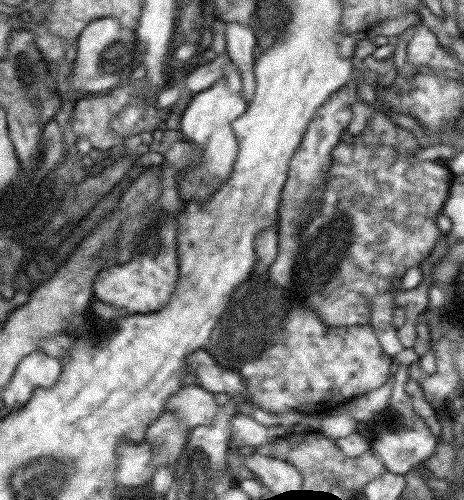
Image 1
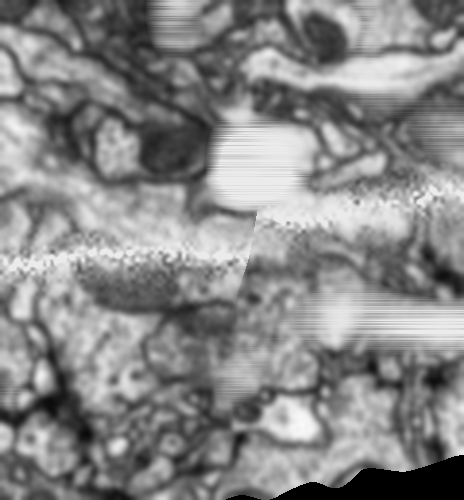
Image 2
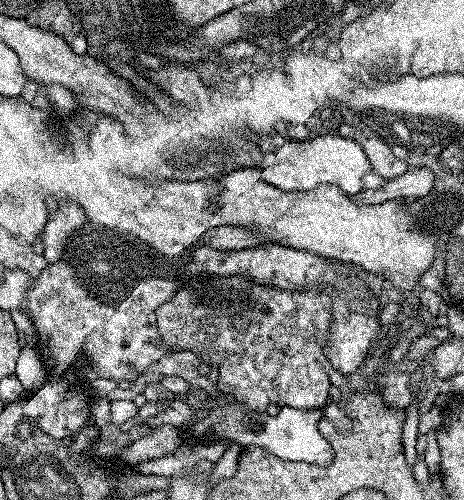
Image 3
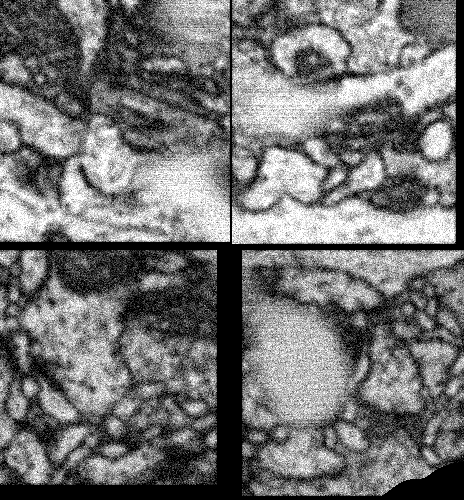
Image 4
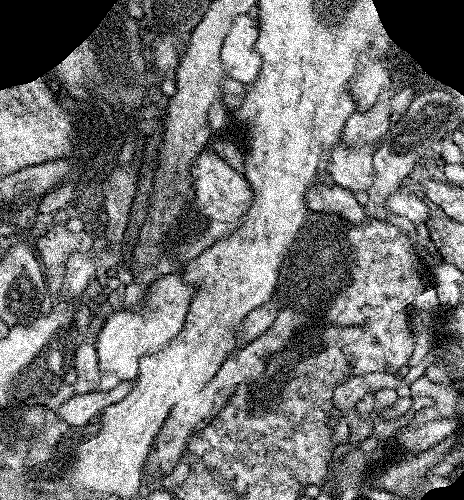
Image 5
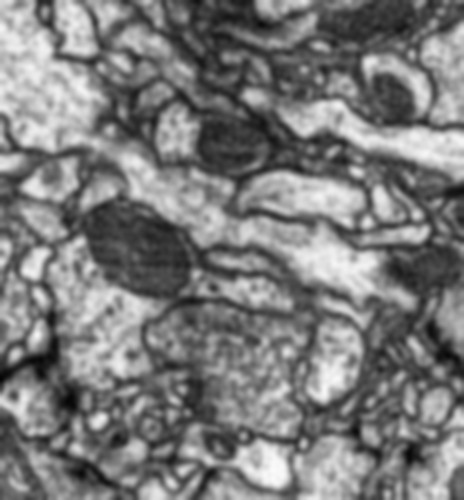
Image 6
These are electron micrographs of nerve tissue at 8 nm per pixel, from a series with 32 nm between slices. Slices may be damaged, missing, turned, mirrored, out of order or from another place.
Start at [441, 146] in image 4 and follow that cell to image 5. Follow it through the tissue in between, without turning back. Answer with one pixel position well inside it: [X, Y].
[6, 443]

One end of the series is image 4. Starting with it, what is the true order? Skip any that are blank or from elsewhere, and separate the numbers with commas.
4, 1, 5, 3, 2, 6

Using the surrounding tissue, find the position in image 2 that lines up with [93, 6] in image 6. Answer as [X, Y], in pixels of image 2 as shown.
[10, 43]

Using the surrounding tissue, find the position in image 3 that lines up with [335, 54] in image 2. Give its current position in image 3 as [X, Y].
[386, 72]

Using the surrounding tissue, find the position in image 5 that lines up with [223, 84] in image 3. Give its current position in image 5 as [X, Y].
[89, 213]

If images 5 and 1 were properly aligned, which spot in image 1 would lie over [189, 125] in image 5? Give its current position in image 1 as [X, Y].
[64, 294]

